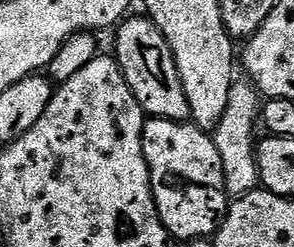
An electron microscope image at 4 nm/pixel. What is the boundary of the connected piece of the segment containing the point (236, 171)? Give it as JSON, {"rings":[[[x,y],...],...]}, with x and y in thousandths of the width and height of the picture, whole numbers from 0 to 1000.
{"rings":[[[799,324],[789,340],[786,368],[779,372],[779,413],[765,433],[765,462],[752,470],[748,498],[738,502],[731,526],[724,530],[724,555],[731,579],[738,583],[738,615],[752,615],[752,664],[759,668],[759,692],[765,696],[765,745],[772,749],[772,781],[789,806],[827,802],[854,769],[884,765],[888,741],[881,733],[881,648],[874,636],[874,555],[867,559],[867,510],[874,526],[874,498],[888,478],[888,385],[878,364],[867,360],[864,344],[840,324]]]}

